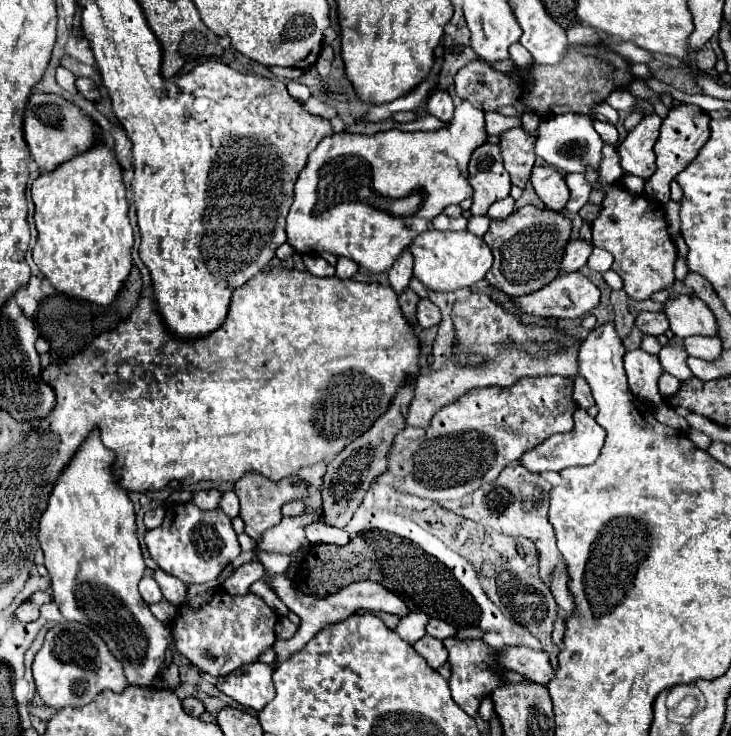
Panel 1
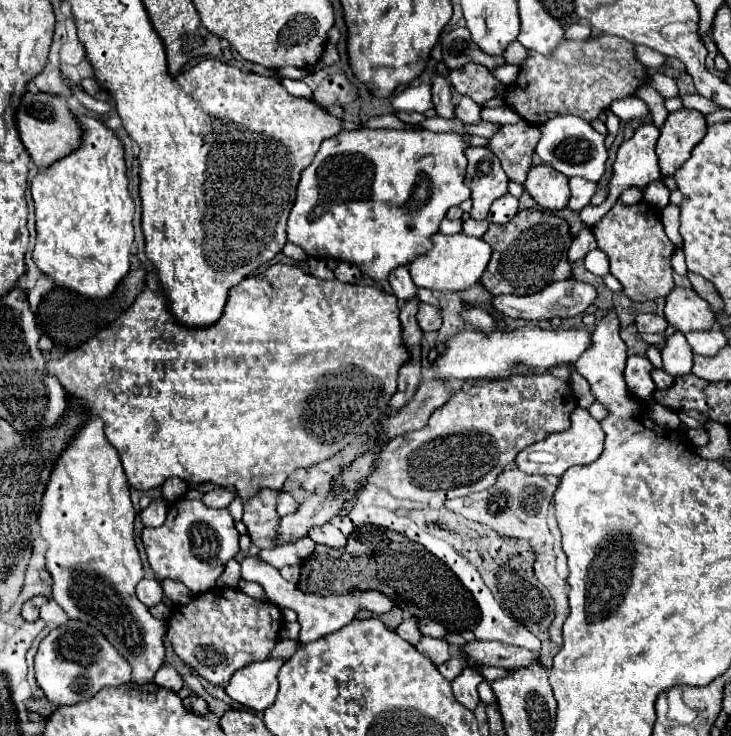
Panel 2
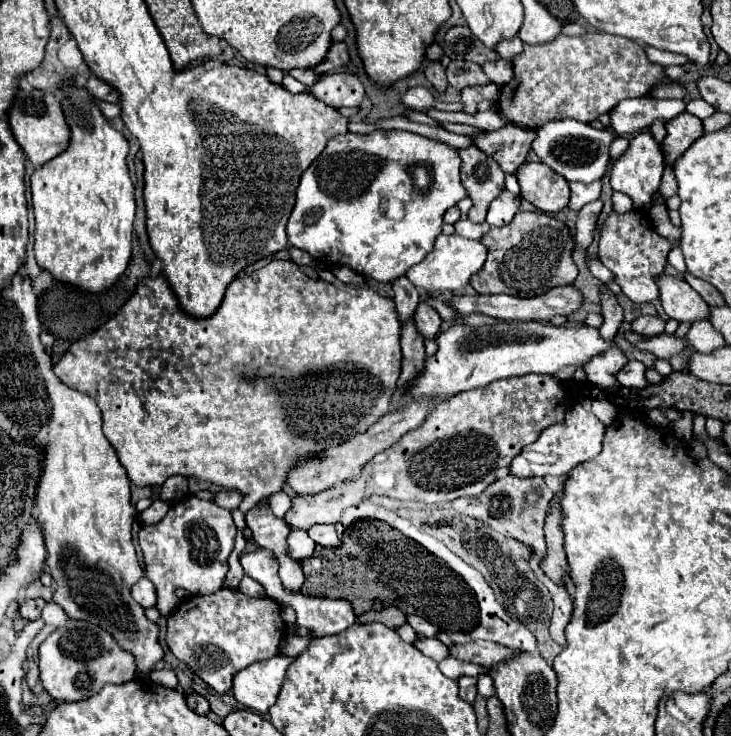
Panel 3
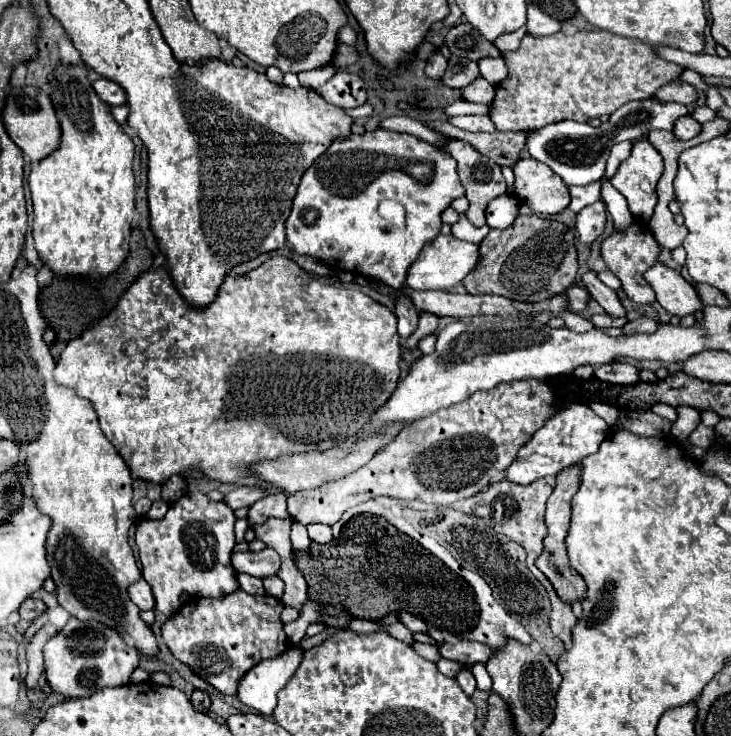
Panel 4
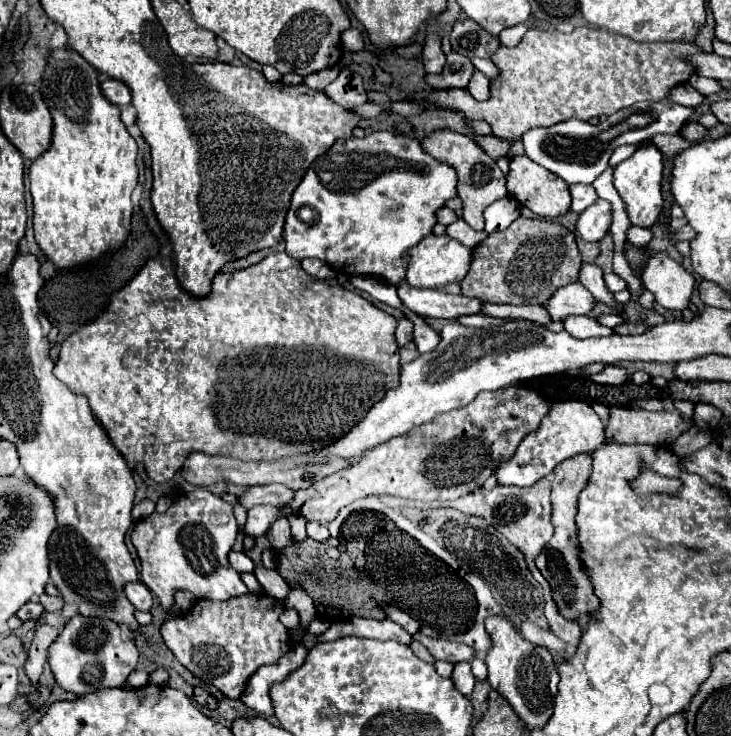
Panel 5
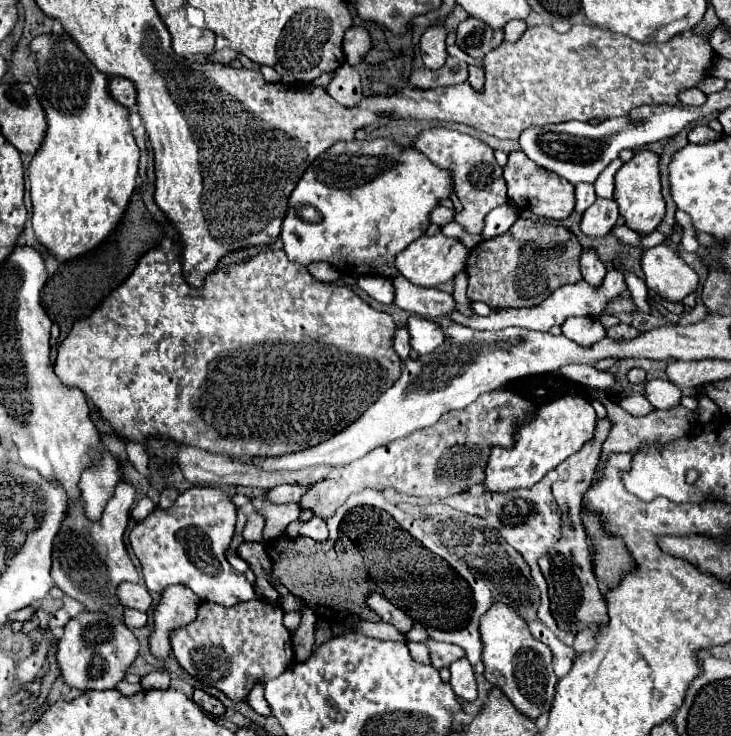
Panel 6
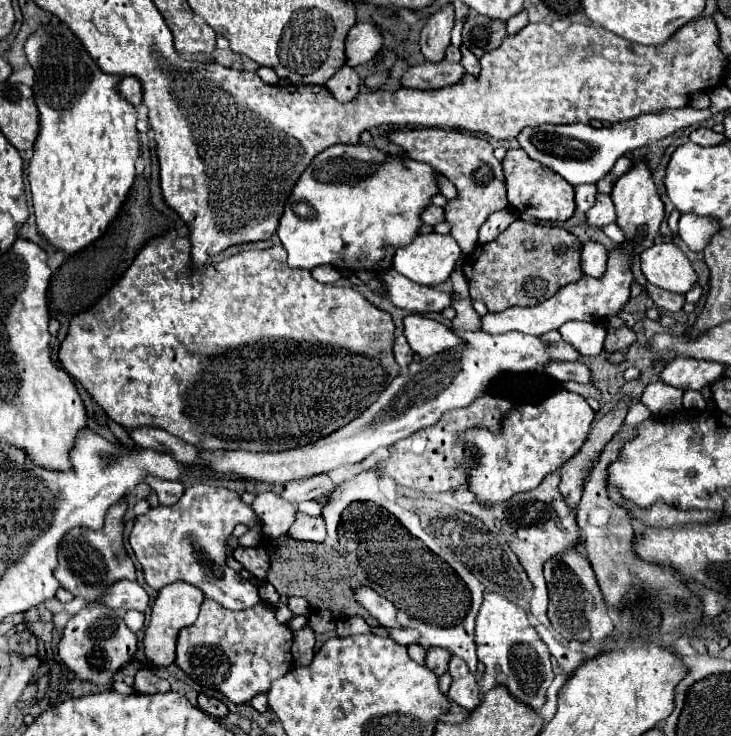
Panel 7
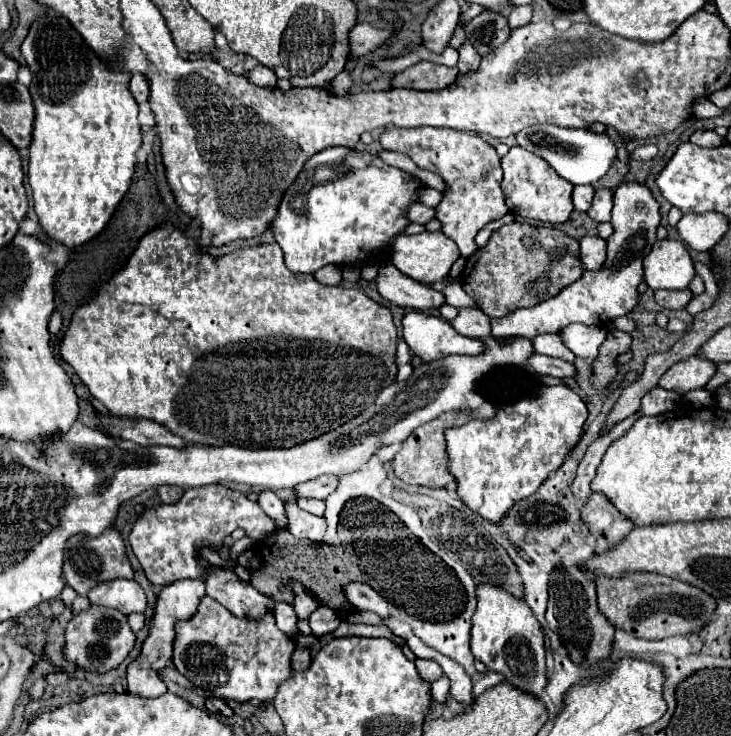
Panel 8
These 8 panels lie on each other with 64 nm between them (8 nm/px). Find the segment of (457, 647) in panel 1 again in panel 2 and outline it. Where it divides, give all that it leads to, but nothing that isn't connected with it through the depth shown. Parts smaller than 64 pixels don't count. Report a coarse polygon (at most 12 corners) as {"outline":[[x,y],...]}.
{"outline":[[466,668],[452,690],[460,704],[474,710],[484,678]]}

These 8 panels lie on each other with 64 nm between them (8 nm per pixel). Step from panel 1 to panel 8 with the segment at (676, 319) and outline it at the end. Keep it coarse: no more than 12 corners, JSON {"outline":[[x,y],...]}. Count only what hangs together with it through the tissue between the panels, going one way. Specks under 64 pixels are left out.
{"outline":[[658,240],[644,256],[652,290],[688,288],[696,274],[688,248]]}

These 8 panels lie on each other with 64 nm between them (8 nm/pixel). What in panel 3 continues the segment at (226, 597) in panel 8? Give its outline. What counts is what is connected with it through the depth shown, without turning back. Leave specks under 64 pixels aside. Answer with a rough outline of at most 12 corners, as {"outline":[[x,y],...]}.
{"outline":[[196,496],[144,524],[156,608],[224,588],[232,512]]}

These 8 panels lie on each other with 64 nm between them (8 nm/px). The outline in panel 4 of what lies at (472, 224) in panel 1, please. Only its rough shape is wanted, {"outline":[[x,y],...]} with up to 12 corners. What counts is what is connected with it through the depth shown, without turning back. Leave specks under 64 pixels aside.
{"outline":[[466,216],[452,226],[452,234],[470,244],[488,236],[488,226],[476,228]]}

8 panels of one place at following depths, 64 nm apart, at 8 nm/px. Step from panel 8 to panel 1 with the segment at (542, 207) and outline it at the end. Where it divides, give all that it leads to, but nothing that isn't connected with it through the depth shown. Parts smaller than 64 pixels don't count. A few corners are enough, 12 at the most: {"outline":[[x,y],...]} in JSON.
{"outline":[[534,168],[530,182],[548,210],[560,212],[570,194],[562,172]]}

